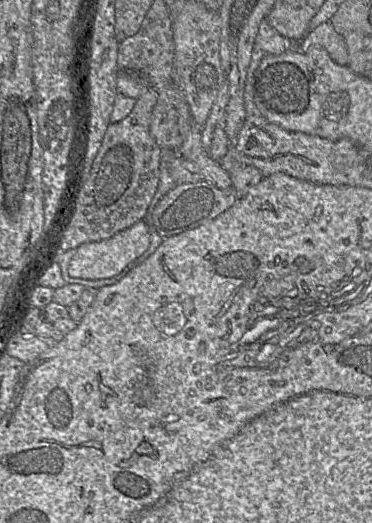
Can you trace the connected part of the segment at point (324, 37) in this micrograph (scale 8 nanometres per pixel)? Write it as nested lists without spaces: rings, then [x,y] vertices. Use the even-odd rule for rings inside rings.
[[[329,21],[309,30],[299,44],[302,48],[322,47],[337,64],[348,64],[345,41]]]

